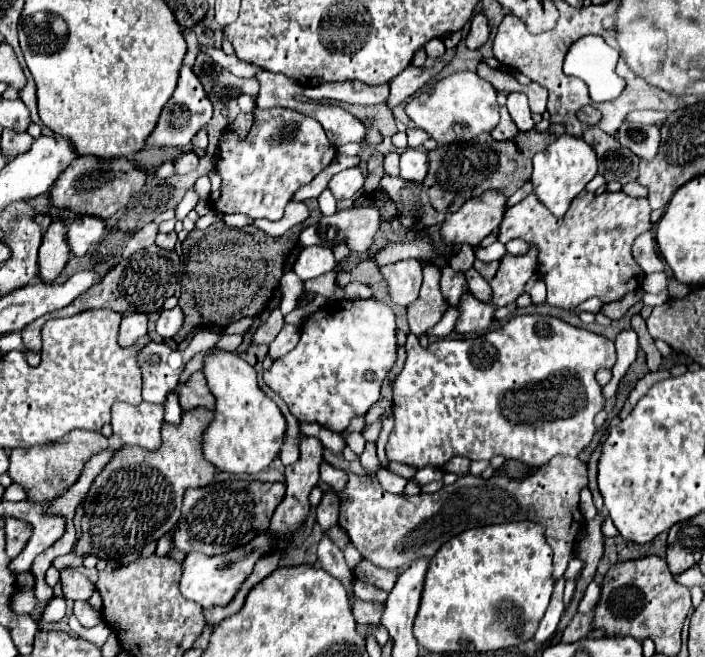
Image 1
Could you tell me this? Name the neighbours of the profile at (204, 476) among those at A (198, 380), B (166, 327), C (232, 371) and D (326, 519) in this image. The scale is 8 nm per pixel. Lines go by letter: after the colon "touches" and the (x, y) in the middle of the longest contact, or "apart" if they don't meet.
A: touches (199, 407)
B: apart
C: touches (202, 445)
D: apart

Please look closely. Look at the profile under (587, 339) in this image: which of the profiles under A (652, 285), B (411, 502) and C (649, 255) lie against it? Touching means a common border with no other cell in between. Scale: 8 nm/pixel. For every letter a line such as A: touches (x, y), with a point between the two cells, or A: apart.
A: apart
B: touches (552, 458)
C: apart

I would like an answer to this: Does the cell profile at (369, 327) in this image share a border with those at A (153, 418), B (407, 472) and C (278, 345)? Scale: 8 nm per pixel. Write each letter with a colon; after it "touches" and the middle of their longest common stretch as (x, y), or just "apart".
A: apart
B: apart
C: touches (292, 347)

